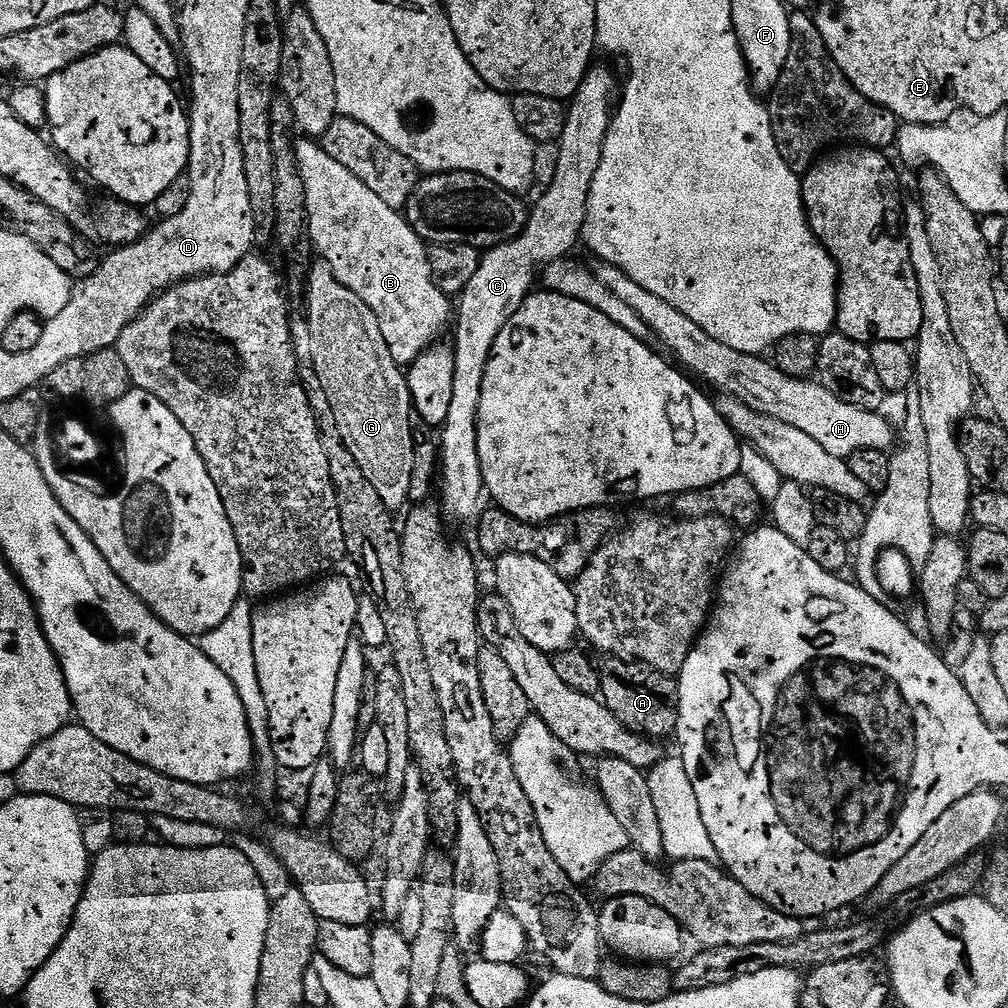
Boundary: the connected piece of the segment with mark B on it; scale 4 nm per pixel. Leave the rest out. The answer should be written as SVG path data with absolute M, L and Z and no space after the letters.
M312 138L297 139L294 144L296 161L300 167L302 174L302 182L306 186L306 202L304 203L304 211L306 213L306 236L316 247L316 252L321 261L327 264L329 271L332 272L334 278L346 286L350 290L354 290L354 294L358 294L358 298L362 298L362 302L366 302L366 306L370 306L370 310L374 310L374 318L378 318L378 322L382 326L382 338L386 338L386 346L390 350L390 358L394 358L394 362L401 366L411 366L415 360L425 352L426 349L432 347L436 336L444 327L449 327L450 321L454 316L453 301L442 290L438 290L438 286L434 286L432 275L430 274L430 266L428 262L428 248L425 241L420 239L420 235L408 225L407 219L397 209L386 206L386 202L382 202L382 198L378 198L378 194L374 194L374 190L370 190L370 186L362 186L362 182L358 182L358 178L354 178L354 174L350 174L350 170L346 170L346 166L339 165L334 162L334 158L330 158L330 154L326 154L324 148Z

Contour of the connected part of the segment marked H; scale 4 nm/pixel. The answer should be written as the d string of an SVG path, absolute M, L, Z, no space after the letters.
M597 263L594 271L598 282L602 282L602 286L610 290L610 294L622 298L622 302L626 302L626 306L630 306L630 310L634 310L634 314L638 314L642 322L646 322L649 333L653 337L657 336L676 355L675 363L685 373L691 374L697 381L705 380L710 387L717 388L717 393L730 395L758 414L766 414L770 418L776 418L778 422L784 422L786 426L794 426L795 429L810 434L810 438L814 438L818 446L835 456L847 458L853 456L859 448L873 448L884 452L893 447L894 428L892 430L880 417L882 415L879 411L860 409L840 401L815 379L788 376L763 355L751 356L745 352L730 350L730 346L722 346L722 342L710 338L710 334L706 334L706 330L702 330L698 322L690 322L686 314L674 310L670 302L662 302L658 294L642 290L642 286L634 282L634 278L612 264Z

